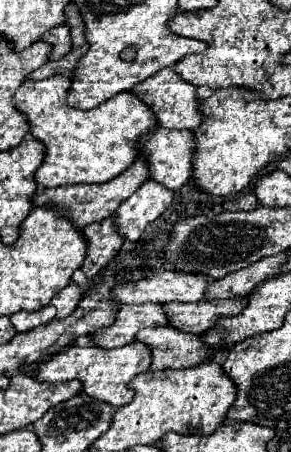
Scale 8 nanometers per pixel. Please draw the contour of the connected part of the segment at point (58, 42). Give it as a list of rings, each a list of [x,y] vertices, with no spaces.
[[[59,25],[59,27],[53,27],[53,29],[45,31],[41,35],[41,39],[53,47],[53,51],[49,53],[49,59],[55,61],[55,59],[61,59],[65,53],[69,53],[71,37],[69,37],[69,27],[67,25]]]

